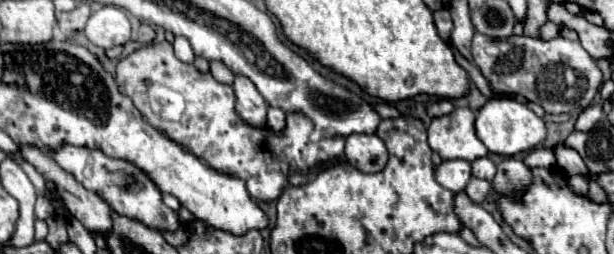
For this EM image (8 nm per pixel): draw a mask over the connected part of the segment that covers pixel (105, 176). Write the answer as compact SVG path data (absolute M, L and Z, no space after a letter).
M69 144L63 148L55 148L55 152L47 154L65 172L71 172L71 176L75 176L79 184L101 196L119 216L139 220L141 224L147 224L147 228L155 228L159 232L175 232L175 228L179 228L179 216L163 204L163 194L159 186L141 168L135 168L135 164L131 164L129 160L105 156L105 152L99 152L97 148L79 148Z

